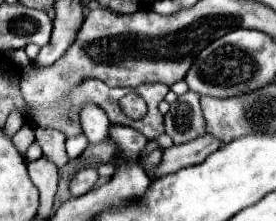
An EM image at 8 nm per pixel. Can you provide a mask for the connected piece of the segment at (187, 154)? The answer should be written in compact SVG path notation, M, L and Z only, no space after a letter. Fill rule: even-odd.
M206 135L206 137L198 137L194 141L182 143L182 145L172 145L170 149L164 149L162 155L162 163L156 169L156 175L168 175L168 173L176 173L184 167L192 167L202 163L210 153L218 151L224 143L214 137L214 135Z

